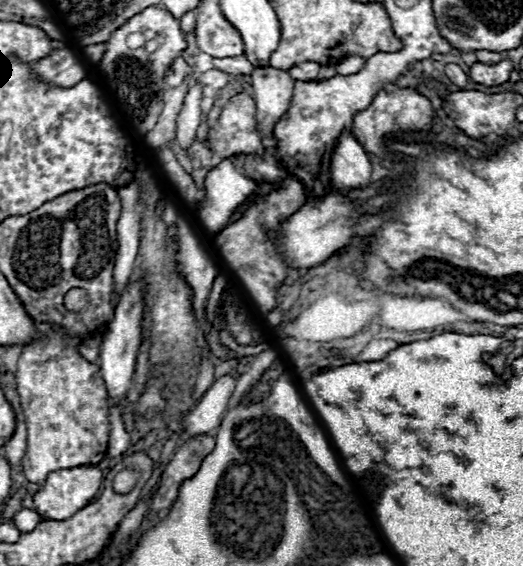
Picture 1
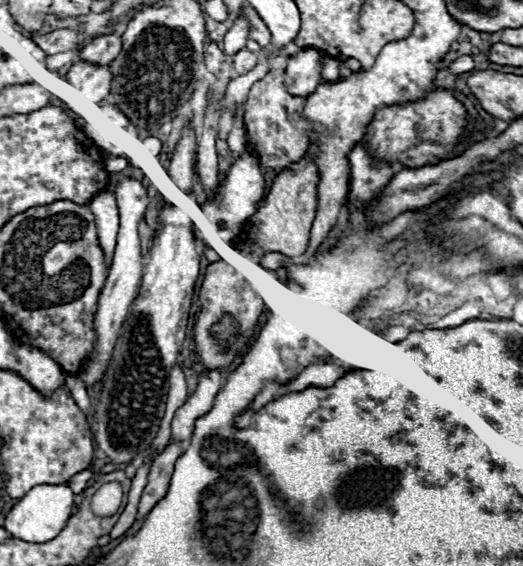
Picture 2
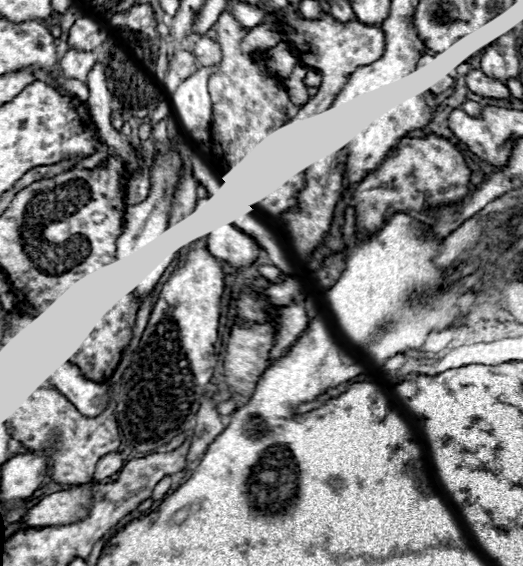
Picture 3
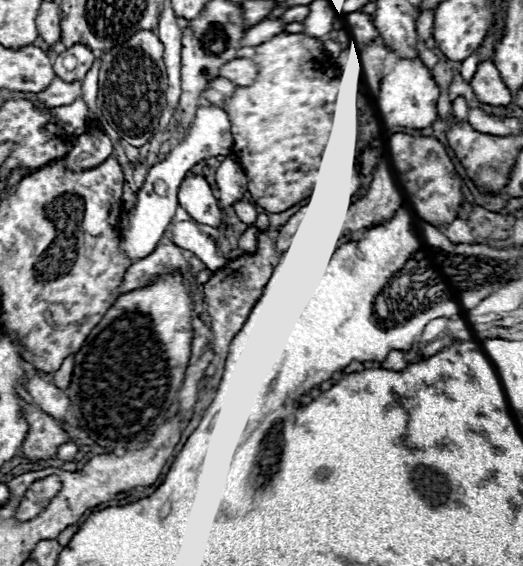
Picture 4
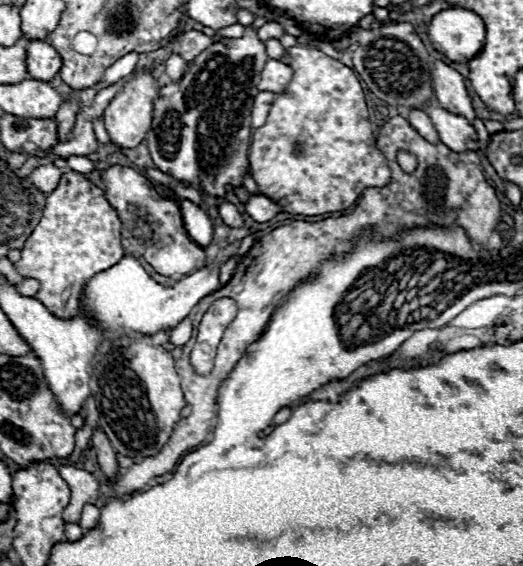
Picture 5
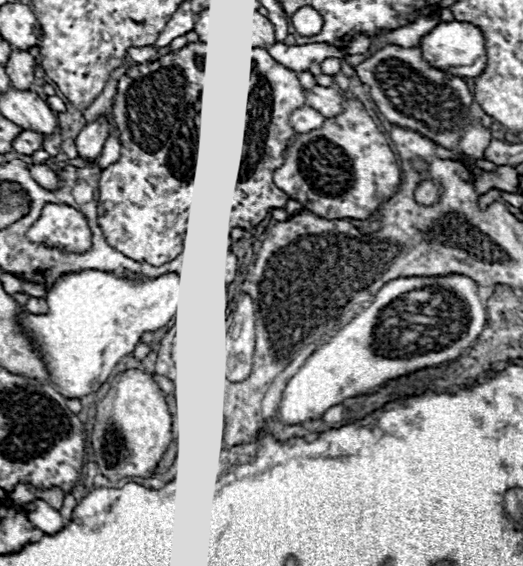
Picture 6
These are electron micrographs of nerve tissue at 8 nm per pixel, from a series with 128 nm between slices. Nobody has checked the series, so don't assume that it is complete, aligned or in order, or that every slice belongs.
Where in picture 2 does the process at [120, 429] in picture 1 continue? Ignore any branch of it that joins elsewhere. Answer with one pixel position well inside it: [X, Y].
[74, 384]

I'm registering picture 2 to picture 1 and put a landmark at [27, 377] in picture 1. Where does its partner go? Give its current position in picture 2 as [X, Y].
[8, 396]

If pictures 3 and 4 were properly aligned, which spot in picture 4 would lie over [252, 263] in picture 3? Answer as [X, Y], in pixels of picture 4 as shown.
[218, 245]

